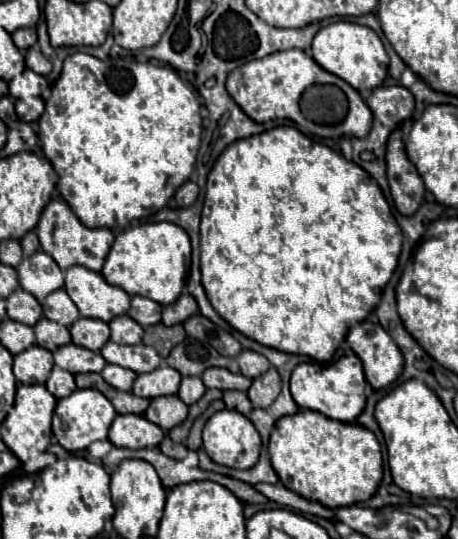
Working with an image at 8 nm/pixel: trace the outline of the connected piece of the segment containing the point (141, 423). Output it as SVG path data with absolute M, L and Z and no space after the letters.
M117 415L109 427L109 441L115 447L141 449L159 445L163 439L163 429L147 421L143 415Z

